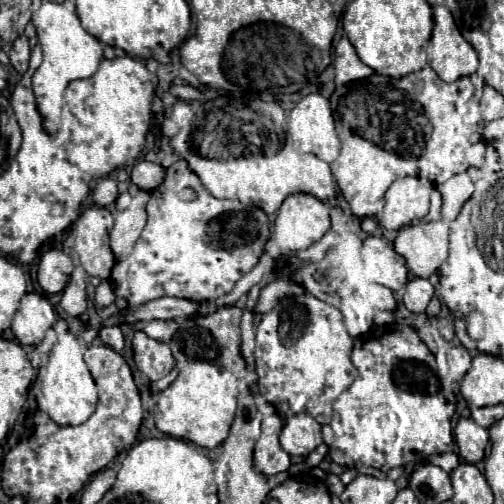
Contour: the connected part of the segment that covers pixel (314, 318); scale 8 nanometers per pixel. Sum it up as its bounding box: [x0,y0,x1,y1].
[254,293,358,425]

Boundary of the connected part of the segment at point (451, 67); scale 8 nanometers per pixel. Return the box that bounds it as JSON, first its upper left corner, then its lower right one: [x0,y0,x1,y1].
[426,5,478,83]

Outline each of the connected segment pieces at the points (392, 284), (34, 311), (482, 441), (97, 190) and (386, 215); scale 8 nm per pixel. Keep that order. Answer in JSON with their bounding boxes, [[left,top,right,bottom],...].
[[362,235,408,291],[12,293,56,345],[454,419,488,463],[92,177,118,207],[380,177,432,229]]

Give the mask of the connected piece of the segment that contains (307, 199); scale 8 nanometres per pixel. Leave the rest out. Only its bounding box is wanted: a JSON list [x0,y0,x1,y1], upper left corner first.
[274,193,330,251]

